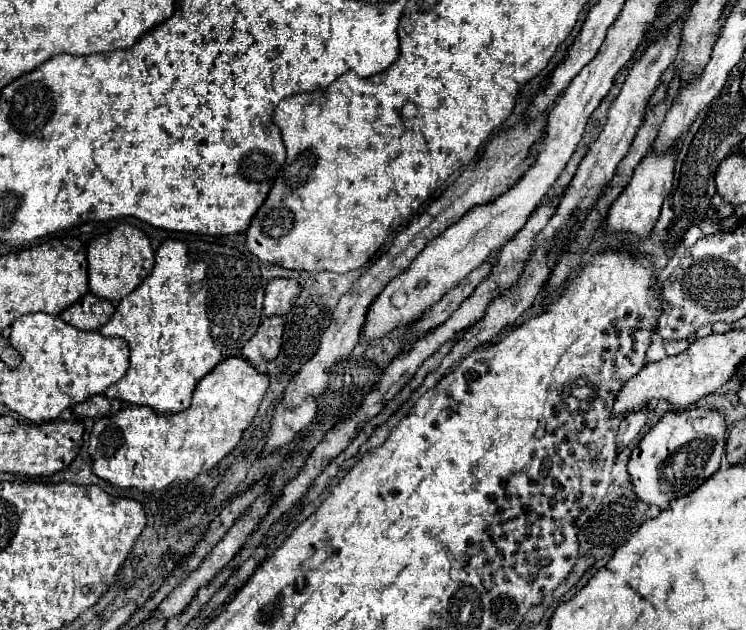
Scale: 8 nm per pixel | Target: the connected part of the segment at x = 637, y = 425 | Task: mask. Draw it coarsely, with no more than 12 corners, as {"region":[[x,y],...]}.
{"region":[[648,408],[622,420],[616,450],[626,448],[646,424]]}

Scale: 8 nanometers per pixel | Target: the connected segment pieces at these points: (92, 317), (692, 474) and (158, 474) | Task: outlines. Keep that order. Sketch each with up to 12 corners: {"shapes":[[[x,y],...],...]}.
{"shapes":[[[88,292],[60,318],[80,330],[98,330],[116,308]],[[670,410],[634,446],[636,496],[666,510],[720,470],[724,416]],[[228,356],[188,410],[124,406],[90,432],[92,472],[154,492],[210,470],[268,390]]]}

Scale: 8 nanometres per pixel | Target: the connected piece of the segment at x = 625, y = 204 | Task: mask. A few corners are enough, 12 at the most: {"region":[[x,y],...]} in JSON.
{"region":[[674,148],[648,154],[604,230],[648,236],[670,194]]}

